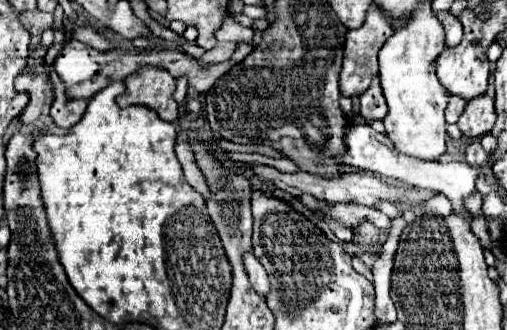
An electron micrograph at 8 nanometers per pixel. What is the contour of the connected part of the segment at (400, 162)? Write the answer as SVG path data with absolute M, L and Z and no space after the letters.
M351 125L345 131L345 147L347 149L345 149L345 155L341 155L341 165L349 165L349 167L357 167L361 171L371 171L371 173L377 173L383 177L391 177L401 185L439 191L453 203L455 213L461 213L465 217L473 219L473 215L465 209L463 203L471 193L475 193L475 179L481 173L479 167L471 167L469 163L437 163L437 161L413 159L413 157L397 151L387 135L377 133L369 125Z

